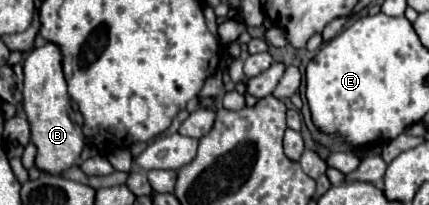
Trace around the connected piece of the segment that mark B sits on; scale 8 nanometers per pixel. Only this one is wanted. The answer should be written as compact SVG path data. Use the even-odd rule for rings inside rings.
M42 42L42 46L36 46L24 56L22 62L24 68L24 92L22 92L22 104L28 116L28 122L32 126L32 142L38 148L36 166L50 174L60 174L62 170L70 168L78 162L80 152L84 148L86 136L82 134L82 128L72 118L72 106L66 92L66 80L62 74L62 52L60 46L52 42Z

